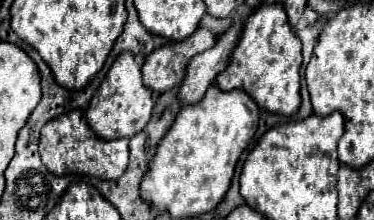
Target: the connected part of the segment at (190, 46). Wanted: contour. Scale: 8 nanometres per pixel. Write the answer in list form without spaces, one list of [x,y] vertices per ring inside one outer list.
[[[199,27],[193,35],[179,43],[167,43],[159,49],[155,49],[143,63],[143,83],[151,87],[157,93],[163,93],[167,89],[173,89],[175,85],[181,85],[189,67],[189,61],[211,49],[215,45],[215,35]]]

